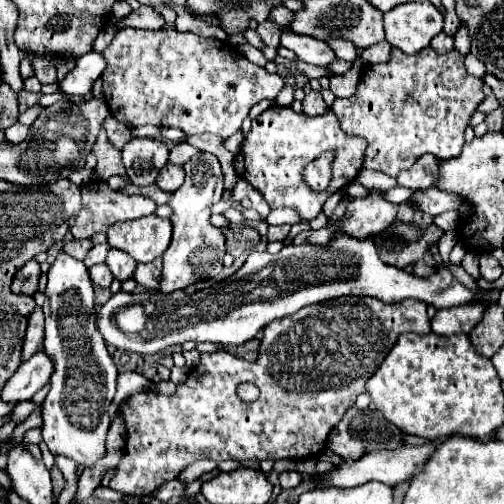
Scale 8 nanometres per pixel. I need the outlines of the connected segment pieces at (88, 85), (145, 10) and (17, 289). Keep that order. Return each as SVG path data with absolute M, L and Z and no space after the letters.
M90 51L76 59L76 67L64 77L60 89L74 97L86 97L94 85L94 81L104 73L106 59L98 51Z
M140 7L138 11L132 11L118 29L122 27L140 27L140 29L158 29L164 25L164 19L152 9L152 7Z
M30 261L26 263L14 277L12 281L12 291L14 293L26 293L26 295L34 295L38 291L38 279L40 279L40 263L38 261Z

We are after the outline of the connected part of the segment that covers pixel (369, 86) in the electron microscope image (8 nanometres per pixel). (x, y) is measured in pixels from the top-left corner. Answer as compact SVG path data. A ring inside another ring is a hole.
M430 47L418 51L416 55L404 55L404 51L392 49L390 61L366 67L358 85L358 93L348 99L336 99L332 103L332 111L340 119L340 127L345 133L368 141L362 169L396 177L400 171L410 169L424 153L432 153L438 159L452 159L452 155L460 155L464 147L464 129L476 105L484 99L482 85L482 79L476 79L466 71L464 57L456 49L444 55L438 55Z

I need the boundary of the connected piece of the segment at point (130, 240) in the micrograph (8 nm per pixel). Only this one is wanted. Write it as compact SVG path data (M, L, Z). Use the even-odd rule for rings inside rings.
M148 215L134 221L114 223L106 235L112 247L126 251L138 263L152 263L168 249L172 223L168 219Z

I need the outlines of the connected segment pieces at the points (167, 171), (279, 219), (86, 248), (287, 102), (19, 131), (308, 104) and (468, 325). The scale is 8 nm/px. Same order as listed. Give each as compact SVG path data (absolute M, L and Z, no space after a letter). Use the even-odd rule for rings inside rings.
M166 163L164 171L160 171L156 179L156 185L164 191L176 191L182 183L184 183L184 167L174 163Z
M272 209L272 213L266 217L268 225L280 225L280 223L300 223L300 215L294 209Z
M72 239L72 241L64 243L64 251L80 261L90 253L92 247L94 247L94 243L90 239Z
M288 74L286 78L286 82L284 85L284 89L280 92L278 97L275 100L275 105L276 106L290 106L293 101L295 100L294 94L296 90L296 79L294 75ZM278 101L278 104L277 104Z
M14 123L12 127L8 127L6 129L6 139L10 141L10 143L20 143L20 141L24 141L26 139L26 135L28 135L28 125L24 125L24 123Z
M310 91L302 101L302 107L304 107L304 115L308 117L318 117L322 113L328 113L328 105L318 91Z
M464 303L464 307L438 309L432 319L432 331L438 335L454 335L454 333L470 333L476 323L484 317L488 303Z

